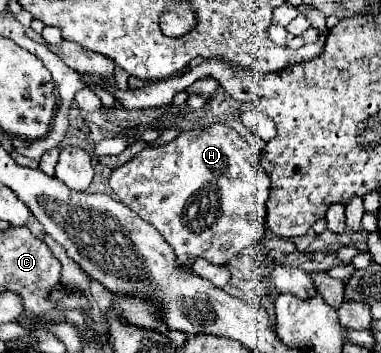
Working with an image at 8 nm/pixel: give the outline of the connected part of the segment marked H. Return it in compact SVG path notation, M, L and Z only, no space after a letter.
M226 124L188 130L164 146L142 150L132 160L112 170L110 186L120 202L134 210L142 220L150 222L166 238L184 266L190 266L196 256L222 266L234 254L256 244L258 238L264 236L270 178L262 170L260 154L252 146L246 146L238 132Z

